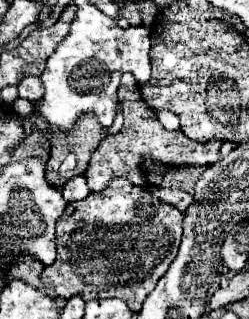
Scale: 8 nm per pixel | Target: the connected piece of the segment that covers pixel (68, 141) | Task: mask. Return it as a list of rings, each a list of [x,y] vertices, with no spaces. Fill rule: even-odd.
[[[92,115],[80,117],[68,133],[58,133],[50,151],[46,167],[46,181],[50,187],[62,189],[76,175],[84,175],[92,153],[102,141],[102,125]]]

